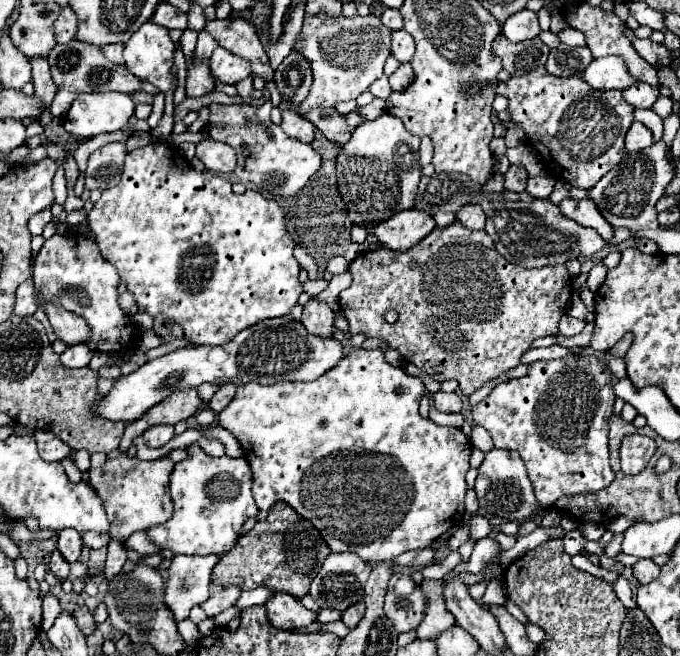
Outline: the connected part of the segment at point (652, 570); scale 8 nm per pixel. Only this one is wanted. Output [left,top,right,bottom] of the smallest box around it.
[634,560,660,584]

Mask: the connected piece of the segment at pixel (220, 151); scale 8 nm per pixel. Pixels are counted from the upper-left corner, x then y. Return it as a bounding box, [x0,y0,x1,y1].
[196,138,236,174]

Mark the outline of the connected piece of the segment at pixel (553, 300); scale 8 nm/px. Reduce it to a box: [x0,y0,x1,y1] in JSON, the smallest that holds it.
[340,220,572,396]

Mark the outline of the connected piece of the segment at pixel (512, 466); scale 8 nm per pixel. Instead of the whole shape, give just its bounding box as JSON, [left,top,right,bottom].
[474,448,540,522]

